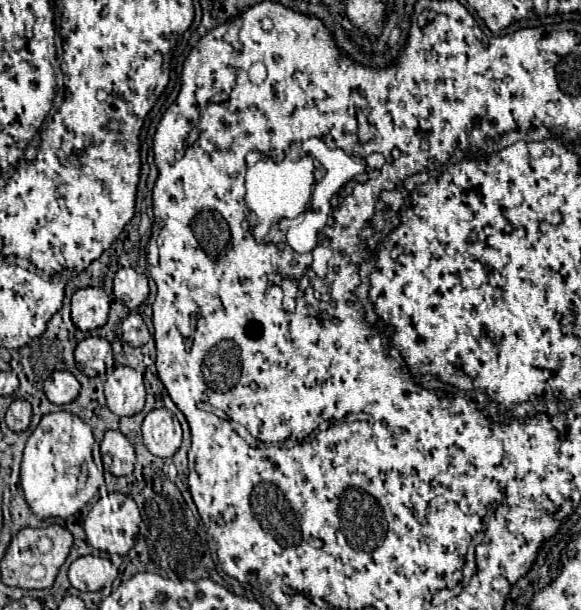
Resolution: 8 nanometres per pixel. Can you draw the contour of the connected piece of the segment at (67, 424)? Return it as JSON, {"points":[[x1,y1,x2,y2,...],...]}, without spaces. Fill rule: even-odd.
{"points":[[59,410,41,418,27,440,21,462,23,496,39,520,69,518,97,494,99,470,91,458,93,442,91,428,71,412]]}

